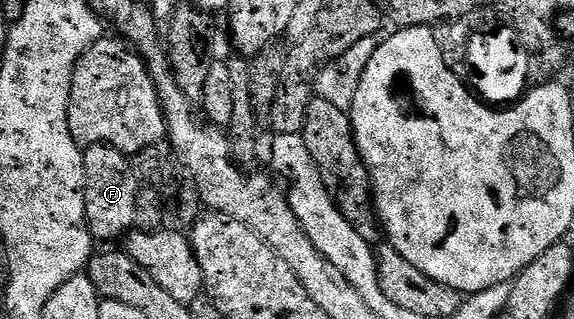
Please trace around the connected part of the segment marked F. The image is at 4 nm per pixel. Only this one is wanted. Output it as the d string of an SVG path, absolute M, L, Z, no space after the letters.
M88 146L83 150L83 163L87 165L87 187L85 188L85 216L87 217L87 227L89 228L89 232L91 233L92 239L96 243L99 242L111 242L114 238L122 239L124 235L128 233L135 226L135 209L138 207L139 202L139 194L141 187L141 180L139 180L138 176L135 175L137 173L136 167L131 167L132 159L128 157L128 155L123 154L116 146Z

